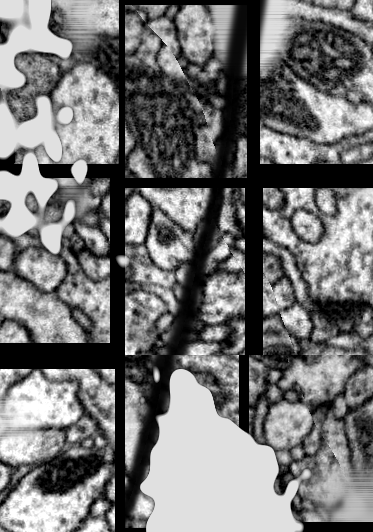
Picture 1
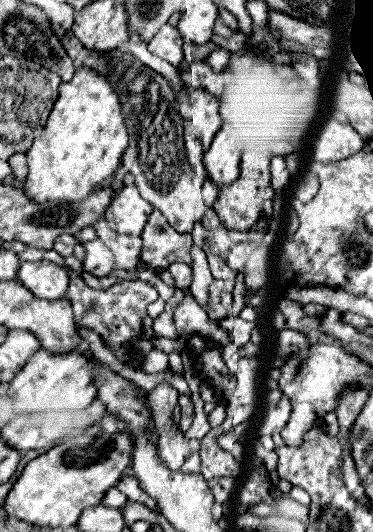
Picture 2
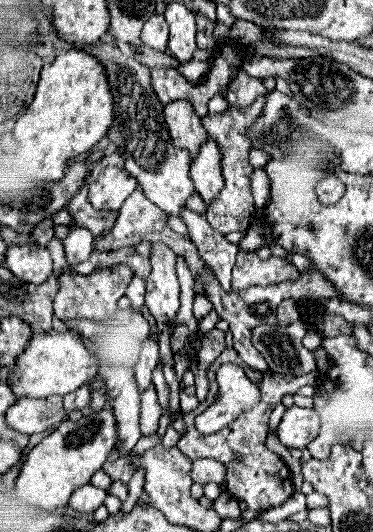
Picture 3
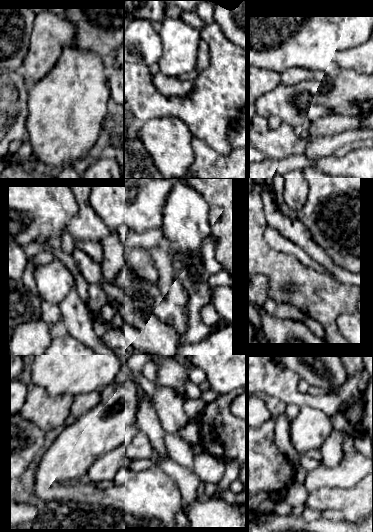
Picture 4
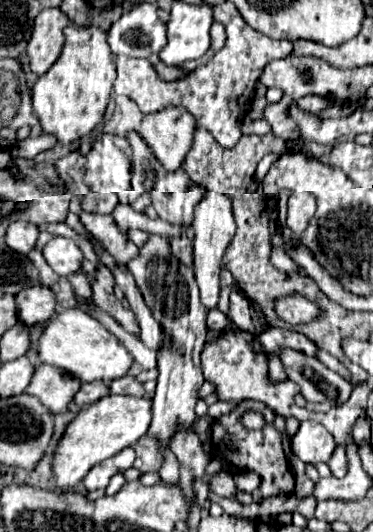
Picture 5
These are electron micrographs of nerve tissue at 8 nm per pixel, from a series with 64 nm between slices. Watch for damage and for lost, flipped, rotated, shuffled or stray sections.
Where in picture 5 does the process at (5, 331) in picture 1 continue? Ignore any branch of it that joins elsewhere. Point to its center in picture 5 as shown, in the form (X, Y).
(35, 305)

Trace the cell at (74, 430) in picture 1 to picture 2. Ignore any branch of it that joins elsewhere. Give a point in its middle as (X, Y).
(90, 416)

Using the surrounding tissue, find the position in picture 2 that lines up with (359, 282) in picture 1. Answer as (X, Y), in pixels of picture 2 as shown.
(333, 269)

